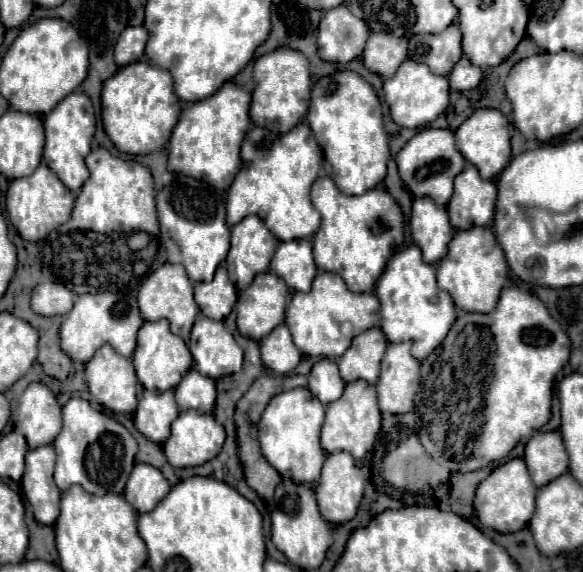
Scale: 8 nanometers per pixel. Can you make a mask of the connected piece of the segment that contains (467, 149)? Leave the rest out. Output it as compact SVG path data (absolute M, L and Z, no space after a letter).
M480 108L456 130L456 146L464 154L464 158L480 170L482 178L494 180L510 162L510 136L512 128L500 110Z

